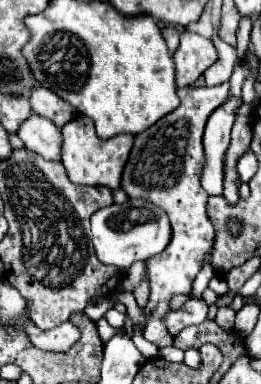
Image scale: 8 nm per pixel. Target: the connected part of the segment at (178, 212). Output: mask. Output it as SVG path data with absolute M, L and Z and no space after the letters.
M222 83L216 87L182 87L178 89L180 107L160 121L156 121L150 129L142 131L134 137L134 147L130 159L124 167L122 175L122 189L132 199L146 199L160 209L164 209L172 223L172 241L170 245L158 253L156 257L148 259L150 271L150 301L146 305L146 329L144 339L154 343L158 349L170 347L172 337L168 337L166 325L162 317L166 315L168 301L176 293L190 295L192 281L196 279L204 255L214 245L214 227L206 215L206 201L208 193L200 185L200 171L204 161L204 147L202 147L202 133L208 117L228 99L230 83Z

